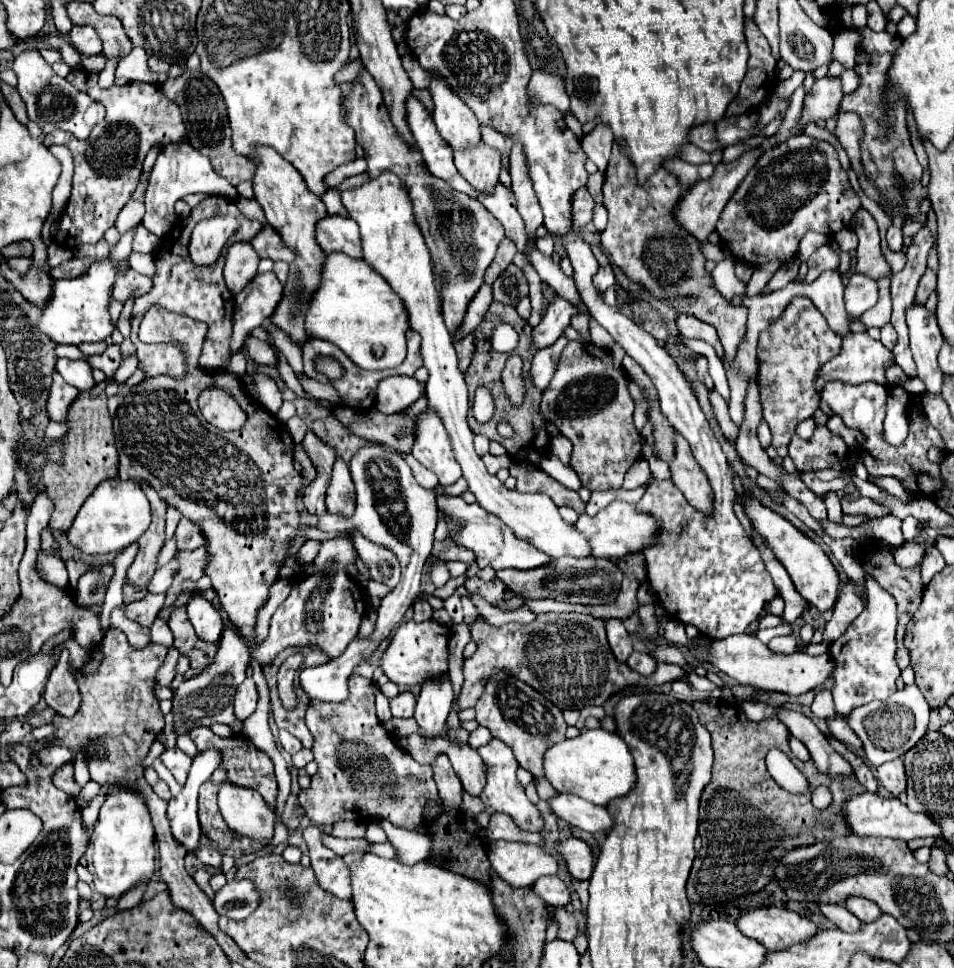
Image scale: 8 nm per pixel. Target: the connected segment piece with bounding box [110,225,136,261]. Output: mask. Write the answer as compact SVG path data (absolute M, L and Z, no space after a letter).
M136 225L134 227L130 227L128 231L126 231L126 235L112 247L112 251L110 251L110 255L114 257L114 259L124 259L124 257L128 257L130 253L132 253L132 231L136 229Z

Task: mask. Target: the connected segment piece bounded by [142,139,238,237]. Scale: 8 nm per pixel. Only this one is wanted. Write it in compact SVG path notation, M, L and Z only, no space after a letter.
M186 139L178 141L178 143L168 143L166 147L162 147L162 151L158 153L158 159L152 167L150 173L150 183L146 189L146 213L142 219L142 225L154 233L156 237L164 237L176 223L176 213L174 213L174 203L186 195L203 193L212 195L224 195L224 197L238 197L236 189L220 175L214 173L208 157L200 155Z

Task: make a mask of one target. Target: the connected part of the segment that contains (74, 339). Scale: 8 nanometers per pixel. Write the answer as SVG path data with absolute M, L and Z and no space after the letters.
M104 261L104 263L94 263L78 279L54 281L52 299L42 309L42 317L38 323L40 329L46 335L50 335L52 341L66 343L66 345L80 345L84 341L96 343L96 341L104 341L106 337L110 337L114 331L114 323L110 319L108 305L110 305L114 279L116 279L116 263Z

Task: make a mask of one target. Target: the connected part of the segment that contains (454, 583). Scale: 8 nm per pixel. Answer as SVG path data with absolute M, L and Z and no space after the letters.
M464 575L451 578L443 587L436 589L433 595L437 598L448 598L459 586L464 585L466 580Z

